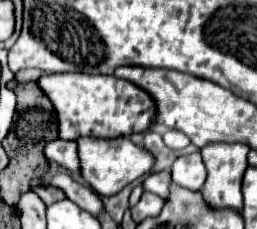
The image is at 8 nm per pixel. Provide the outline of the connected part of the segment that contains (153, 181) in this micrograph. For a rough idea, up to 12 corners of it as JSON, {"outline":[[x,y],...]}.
{"outline":[[170,168],[160,170],[144,180],[144,190],[170,196]]}

